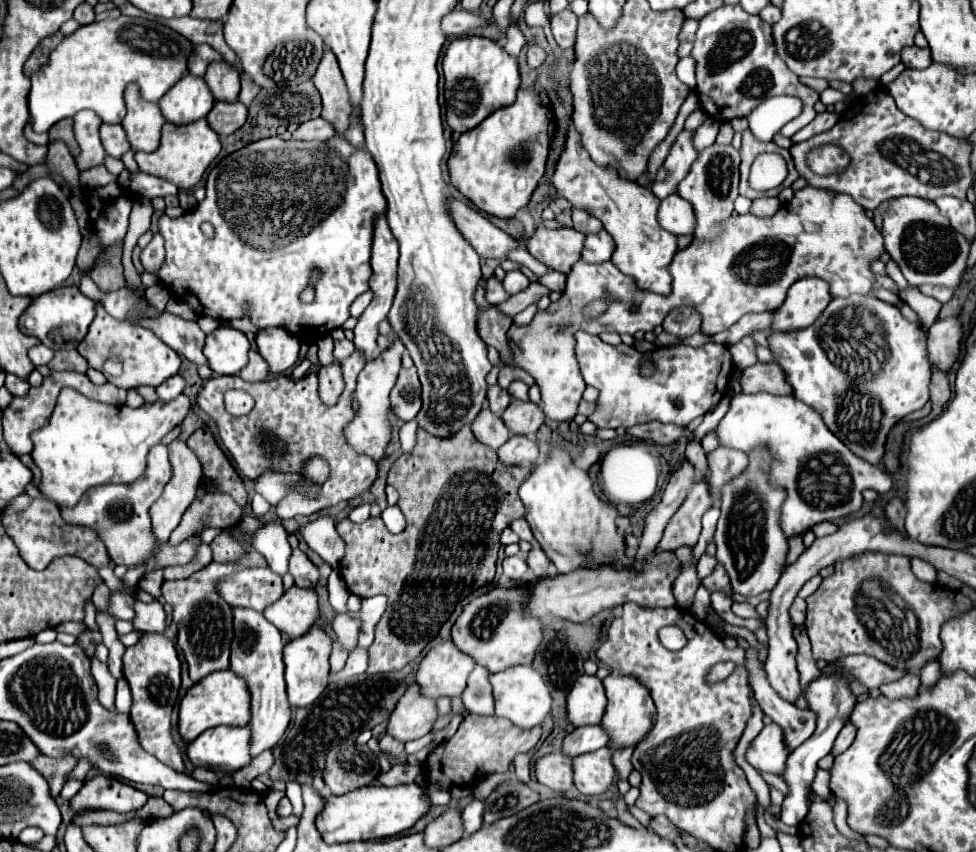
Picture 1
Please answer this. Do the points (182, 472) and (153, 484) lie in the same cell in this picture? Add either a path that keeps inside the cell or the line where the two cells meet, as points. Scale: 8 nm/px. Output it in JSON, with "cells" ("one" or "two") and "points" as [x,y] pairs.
{"cells":"two","points":[[168,445],[172,478],[165,486],[163,495],[150,509],[155,536],[162,543],[168,542]]}

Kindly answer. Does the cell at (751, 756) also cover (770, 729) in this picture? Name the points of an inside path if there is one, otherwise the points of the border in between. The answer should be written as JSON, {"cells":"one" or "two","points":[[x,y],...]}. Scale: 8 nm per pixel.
{"cells":"one","points":[[754,756]]}

